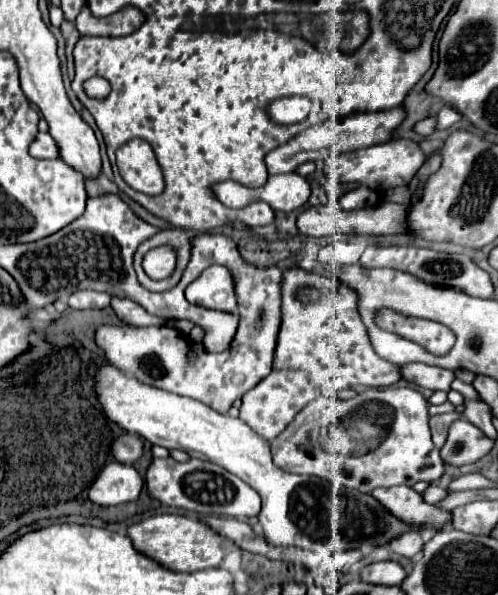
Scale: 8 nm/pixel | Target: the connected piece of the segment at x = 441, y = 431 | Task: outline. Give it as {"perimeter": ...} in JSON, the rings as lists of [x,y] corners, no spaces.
{"perimeter":[[[453,411],[453,413],[445,413],[445,415],[435,415],[431,417],[431,433],[433,433],[433,443],[437,449],[443,447],[445,439],[447,439],[447,431],[449,431],[449,425],[457,419],[461,419],[463,415],[459,411]]]}

